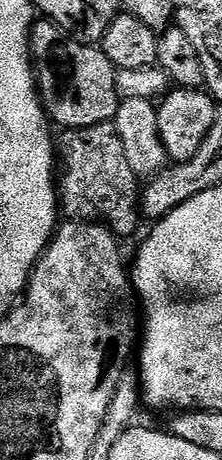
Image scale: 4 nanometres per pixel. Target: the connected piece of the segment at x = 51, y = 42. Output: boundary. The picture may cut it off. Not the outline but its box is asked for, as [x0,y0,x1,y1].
[31,20,120,130]

